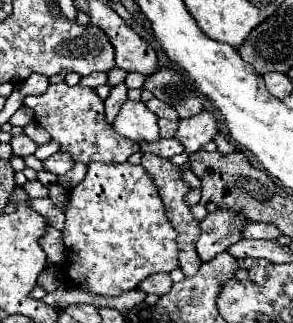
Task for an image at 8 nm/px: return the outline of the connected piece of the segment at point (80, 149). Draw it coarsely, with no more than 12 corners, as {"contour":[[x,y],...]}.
{"contour":[[49,85],[23,99],[77,163],[139,151],[95,89]]}

